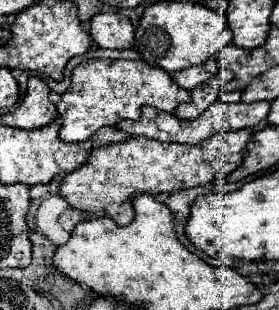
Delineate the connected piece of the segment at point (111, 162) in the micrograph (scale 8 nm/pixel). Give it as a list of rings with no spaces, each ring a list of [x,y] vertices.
[[[239,129],[239,131],[223,131],[199,145],[181,145],[181,143],[161,143],[149,137],[131,137],[123,143],[113,143],[107,147],[99,147],[93,151],[93,155],[87,159],[87,163],[73,173],[69,173],[61,183],[61,197],[69,201],[71,207],[81,209],[89,215],[103,215],[117,221],[117,225],[127,225],[133,219],[133,207],[131,199],[139,193],[173,193],[183,187],[195,187],[195,185],[207,185],[217,176],[227,176],[235,171],[245,157],[247,143],[251,139],[251,129]]]

